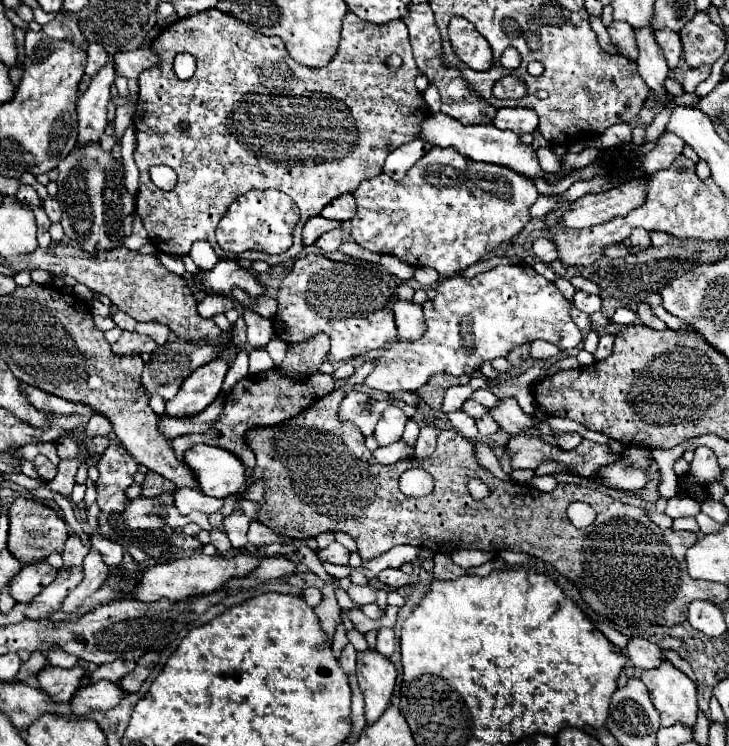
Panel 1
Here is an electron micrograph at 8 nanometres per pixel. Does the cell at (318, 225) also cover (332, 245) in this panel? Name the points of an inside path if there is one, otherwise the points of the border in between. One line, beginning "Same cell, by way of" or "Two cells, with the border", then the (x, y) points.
Two cells, with the border (315, 243), (323, 234), (325, 234), (325, 232), (337, 228), (341, 229)

